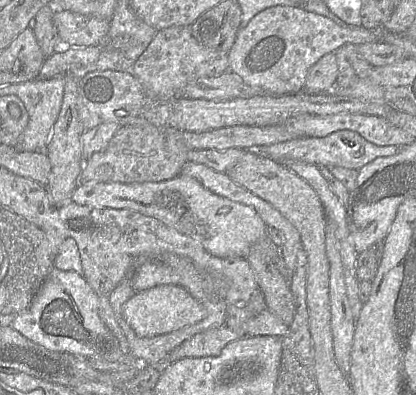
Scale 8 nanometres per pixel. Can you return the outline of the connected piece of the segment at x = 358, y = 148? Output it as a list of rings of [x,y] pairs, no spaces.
[[[342,130],[323,138],[295,138],[282,143],[256,147],[248,151],[283,165],[285,162],[301,161],[319,168],[340,167],[358,172],[378,158],[395,155],[399,149],[398,146],[376,146],[366,141],[356,132]]]

